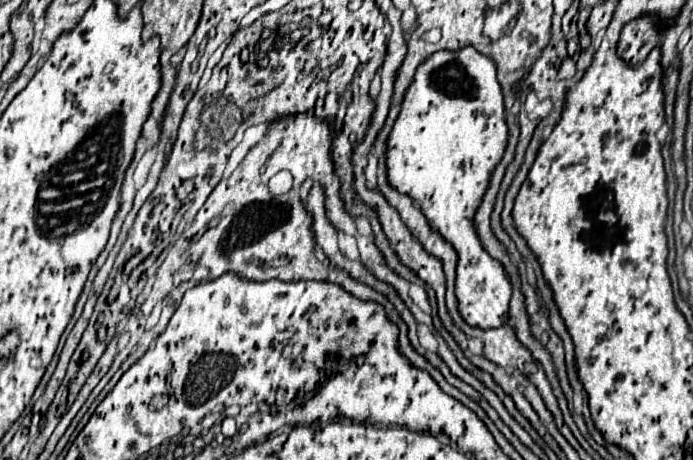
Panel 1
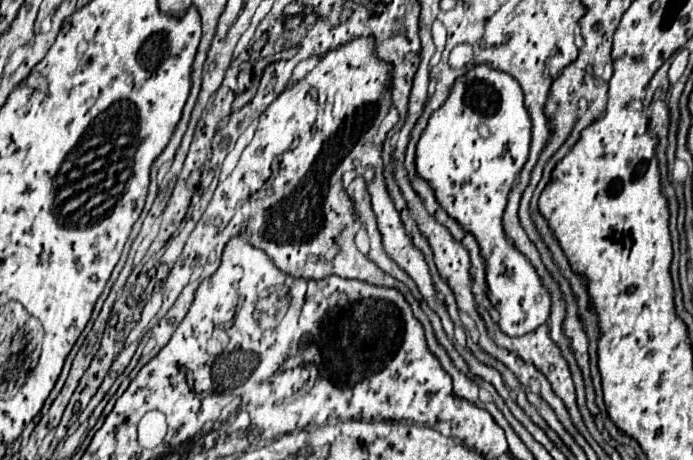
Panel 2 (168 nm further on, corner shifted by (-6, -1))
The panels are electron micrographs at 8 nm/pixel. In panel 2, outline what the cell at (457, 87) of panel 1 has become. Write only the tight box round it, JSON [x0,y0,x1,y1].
[416,64,550,336]

